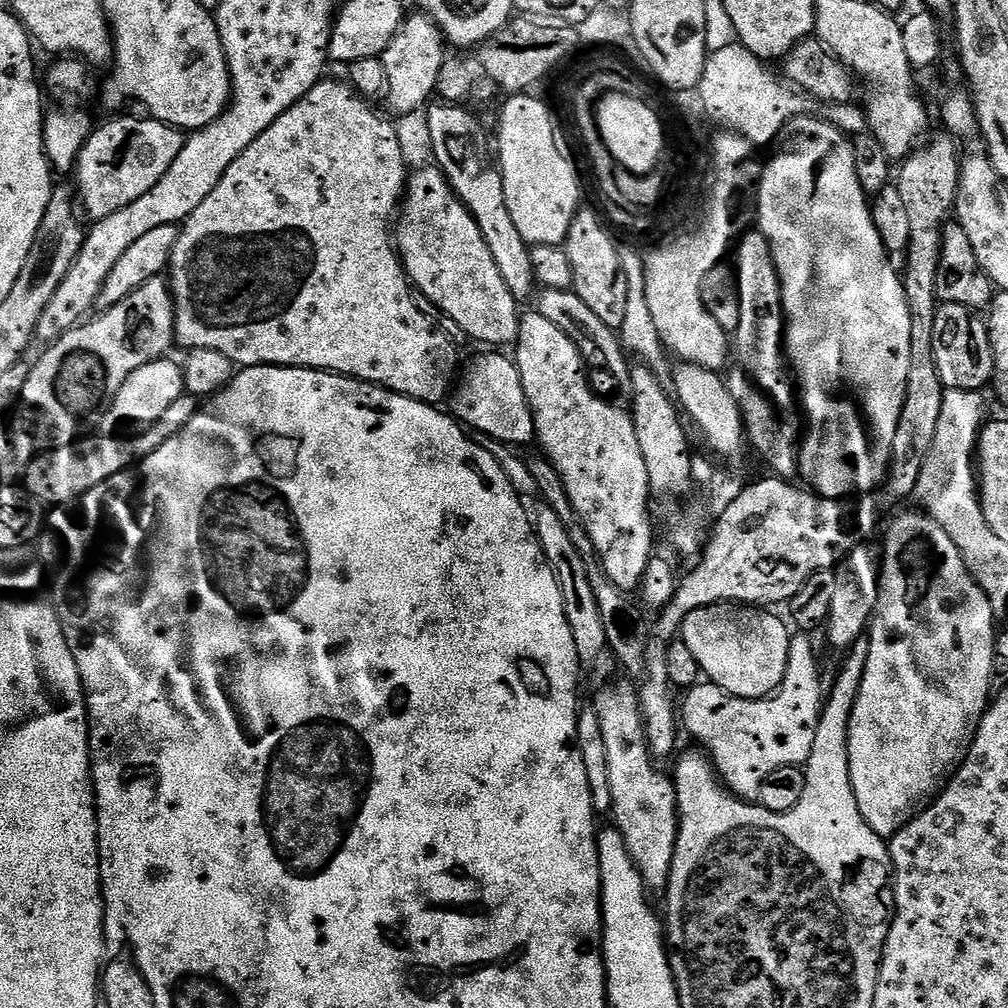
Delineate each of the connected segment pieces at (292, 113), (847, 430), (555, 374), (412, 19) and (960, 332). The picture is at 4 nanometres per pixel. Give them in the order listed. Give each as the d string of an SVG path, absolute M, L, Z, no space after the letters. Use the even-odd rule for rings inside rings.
M321 79L320 83L315 84L306 95L301 98L294 106L290 106L290 110L286 110L286 114L282 114L282 118L278 118L278 122L274 122L274 126L270 126L270 130L266 130L261 136L246 149L239 158L230 166L230 170L226 170L226 174L222 174L222 182L218 182L218 186L214 186L214 190L210 190L210 195L206 197L206 202L202 202L202 206L198 206L198 210L194 210L194 214L190 214L183 224L179 225L180 233L178 234L178 242L172 251L170 261L170 287L172 290L172 301L176 307L176 338L175 343L184 347L184 350L212 350L218 354L222 354L227 360L231 360L233 365L253 368L259 364L279 364L289 368L318 368L321 372L335 372L337 376L350 376L354 380L362 380L365 384L375 384L378 388L387 388L390 392L397 392L403 396L409 396L412 400L421 400L423 404L439 405L440 399L447 397L453 391L454 381L458 376L458 368L456 372L456 352L457 345L450 342L450 338L446 338L446 334L442 334L442 330L436 325L433 317L422 314L422 310L418 310L418 306L414 306L414 288L408 279L407 272L404 271L404 264L400 260L400 253L396 251L394 236L390 229L394 224L394 217L397 215L398 209L404 198L404 190L410 175L410 168L404 165L404 148L400 145L400 136L396 133L396 128L388 120L383 120L374 109L371 108L369 101L361 96L351 84L340 80Z
M809 114L790 124L796 133L780 148L780 153L769 164L765 163L758 185L758 231L770 242L774 254L774 266L780 275L780 293L784 303L786 321L786 351L788 362L798 385L798 400L804 403L808 415L808 433L799 441L800 476L808 479L811 491L828 500L843 500L853 494L867 494L879 489L892 462L894 432L898 430L898 420L902 414L902 402L906 398L906 374L910 371L910 310L906 306L904 282L899 271L892 269L890 253L884 249L876 224L872 221L869 197L858 182L852 140L834 125Z
M538 310L525 311L521 315L518 338L514 345L514 359L522 378L522 390L526 390L526 398L534 418L536 440L544 447L541 448L543 455L558 470L566 486L566 494L570 494L570 502L578 518L586 526L586 534L590 534L590 542L594 542L594 550L610 582L625 594L632 594L636 587L641 587L654 549L652 516L648 513L648 496L651 497L653 491L650 478L646 474L646 461L642 459L642 449L638 447L638 434L634 430L631 415L625 409L623 412L622 409L599 400L592 393L592 388L588 385L589 373L575 342L562 330L558 330L554 322L542 318Z
M423 14L409 15L382 57L386 70L388 108L400 116L408 116L433 99L438 74L446 59L446 41L440 28ZM425 103L425 104L424 104ZM424 104L424 105L423 105Z
M940 304L937 307L934 318L934 362L938 362L938 378L942 378L945 389L980 392L993 383L995 356L992 353L991 338L988 336L988 325L976 316L979 315L966 306Z

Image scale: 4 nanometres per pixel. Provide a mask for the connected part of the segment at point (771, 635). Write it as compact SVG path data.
M731 602L706 606L686 614L680 636L690 654L694 654L701 673L711 683L740 700L763 700L784 681L792 641L789 625L784 625L774 613Z

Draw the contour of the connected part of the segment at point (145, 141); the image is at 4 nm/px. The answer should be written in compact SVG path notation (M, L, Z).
M120 116L117 118L117 120L112 120L109 122L109 124L102 125L101 128L99 125L99 127L97 127L94 131L91 132L91 134L88 135L88 141L84 143L84 145L82 146L82 150L80 151L80 153L78 154L78 158L76 159L76 166L74 169L74 177L76 176L76 188L77 188L77 189L75 188L75 191L78 193L78 200L79 203L82 205L82 208L83 208L82 203L84 203L84 208L86 211L88 211L88 216L90 218L89 221L95 222L97 220L101 220L102 218L106 218L110 214L114 214L118 210L122 210L126 206L130 206L130 202L138 202L138 198L142 198L142 194L147 194L147 192L151 190L154 186L158 186L158 182L162 182L162 174L166 174L166 170L170 170L170 166L174 166L174 158L178 158L178 154L182 154L182 146L184 145L186 136L185 133L181 131L181 129L171 128L169 124L163 124L162 121L160 120L154 120L151 118L143 118L143 119L144 120L139 120L139 118L136 116Z

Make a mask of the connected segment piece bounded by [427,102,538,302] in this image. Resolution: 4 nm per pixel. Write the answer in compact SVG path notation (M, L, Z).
M443 102L433 103L427 109L428 136L432 139L432 156L436 159L433 161L447 178L454 194L467 206L474 222L478 222L478 230L482 230L482 238L486 246L490 246L490 255L494 258L494 266L498 266L498 274L502 274L502 282L506 282L506 287L517 302L524 302L532 295L533 299L538 292L532 248L522 234L518 234L514 218L510 218L504 180L495 167L488 168L484 148L480 145L480 128L468 111L467 107Z

